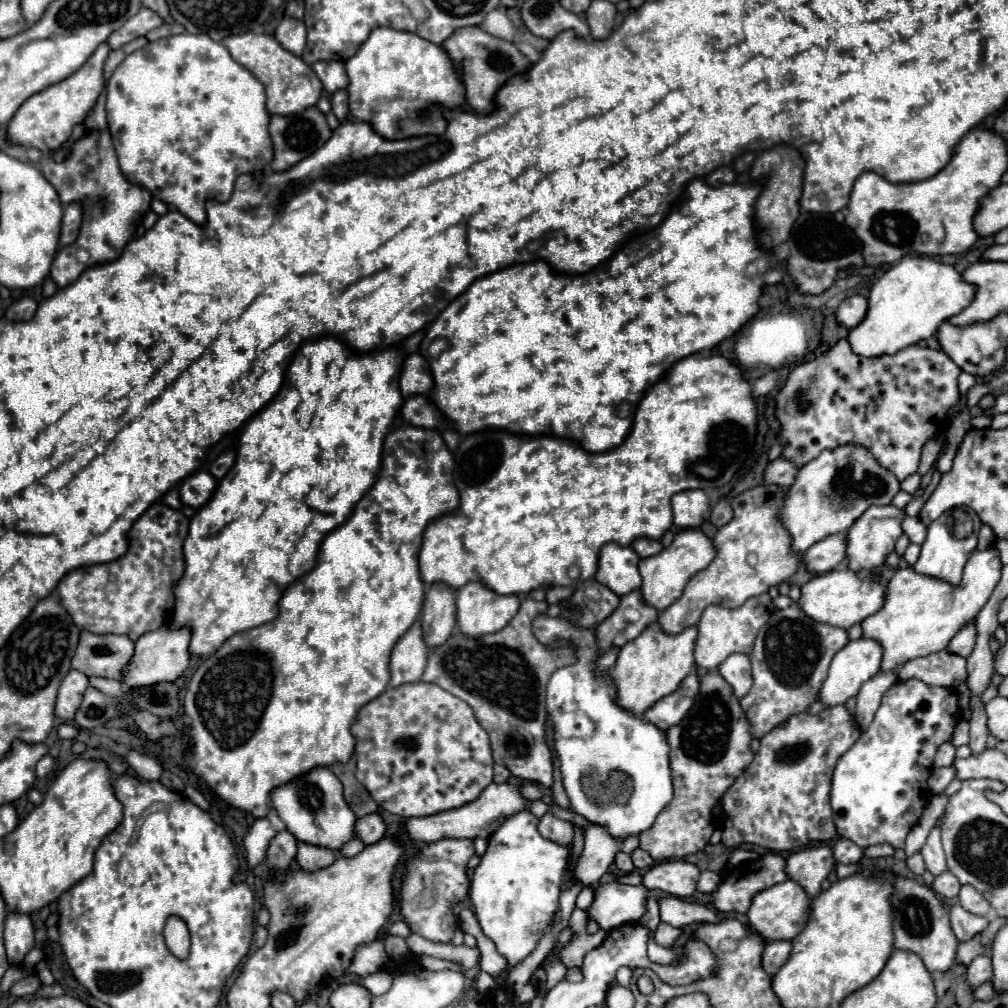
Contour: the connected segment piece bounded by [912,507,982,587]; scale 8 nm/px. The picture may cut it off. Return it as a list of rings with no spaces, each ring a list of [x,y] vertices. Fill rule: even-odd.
[[[958,507],[958,509],[952,509],[952,511],[946,511],[944,515],[940,515],[930,527],[928,527],[928,537],[926,541],[922,543],[922,553],[918,557],[918,561],[912,565],[912,569],[920,575],[926,575],[926,577],[936,577],[952,587],[958,587],[960,585],[960,579],[962,579],[962,571],[964,571],[964,565],[968,561],[968,557],[972,555],[972,551],[976,549],[976,537],[978,537],[978,531],[980,531],[980,519],[978,515],[970,509],[970,507]],[[954,523],[972,523],[972,531],[964,537],[958,537],[954,533]]]

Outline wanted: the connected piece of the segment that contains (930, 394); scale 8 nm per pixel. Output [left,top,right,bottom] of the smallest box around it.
[776,339,962,481]

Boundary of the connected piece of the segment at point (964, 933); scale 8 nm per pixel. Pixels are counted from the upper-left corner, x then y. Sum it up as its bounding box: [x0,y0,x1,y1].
[950,903,988,941]

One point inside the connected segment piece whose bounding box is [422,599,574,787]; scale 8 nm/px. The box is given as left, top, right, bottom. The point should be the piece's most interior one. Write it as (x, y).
(498, 675)

